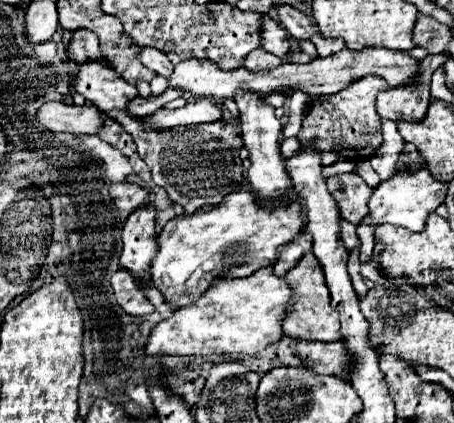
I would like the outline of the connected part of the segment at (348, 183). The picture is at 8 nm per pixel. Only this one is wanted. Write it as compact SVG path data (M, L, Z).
M357 173L329 177L327 189L331 191L331 195L339 207L341 219L345 219L353 225L361 225L361 221L369 213L367 201L369 201L373 189Z

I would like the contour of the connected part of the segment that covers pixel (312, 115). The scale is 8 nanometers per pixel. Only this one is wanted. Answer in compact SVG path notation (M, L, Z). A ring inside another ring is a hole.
M367 77L351 83L347 89L329 95L329 101L323 105L313 105L303 115L303 127L297 135L299 143L317 143L321 151L333 151L339 153L347 161L361 161L369 159L383 143L381 135L381 117L375 107L377 93L387 91L389 85L385 79L379 77Z

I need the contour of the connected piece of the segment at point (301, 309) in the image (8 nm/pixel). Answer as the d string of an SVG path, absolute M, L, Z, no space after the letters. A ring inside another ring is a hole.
M309 251L297 263L297 267L285 275L285 279L291 283L293 303L291 303L291 311L287 319L283 321L283 333L297 341L323 341L323 343L343 341L343 335L339 333L339 317L329 303L331 299L329 299L329 291L325 285L325 275L315 255Z

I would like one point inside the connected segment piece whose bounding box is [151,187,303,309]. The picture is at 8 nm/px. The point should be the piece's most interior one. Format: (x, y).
(235, 239)

